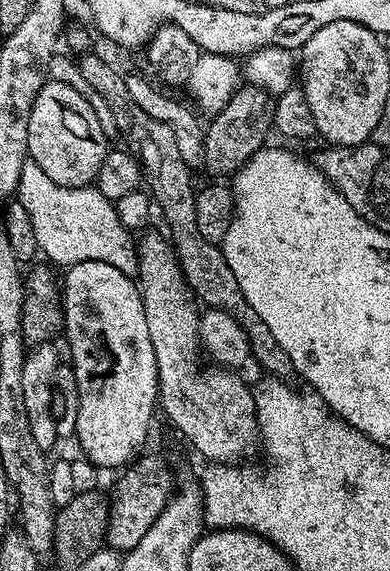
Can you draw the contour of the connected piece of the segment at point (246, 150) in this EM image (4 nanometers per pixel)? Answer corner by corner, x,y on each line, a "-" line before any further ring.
244,85
240,90
232,93
230,101
222,111
216,113
211,124
208,123
204,133
204,169
223,178
223,175
234,175
255,152
266,145
267,134
273,126
273,104
268,95
255,88
254,85

